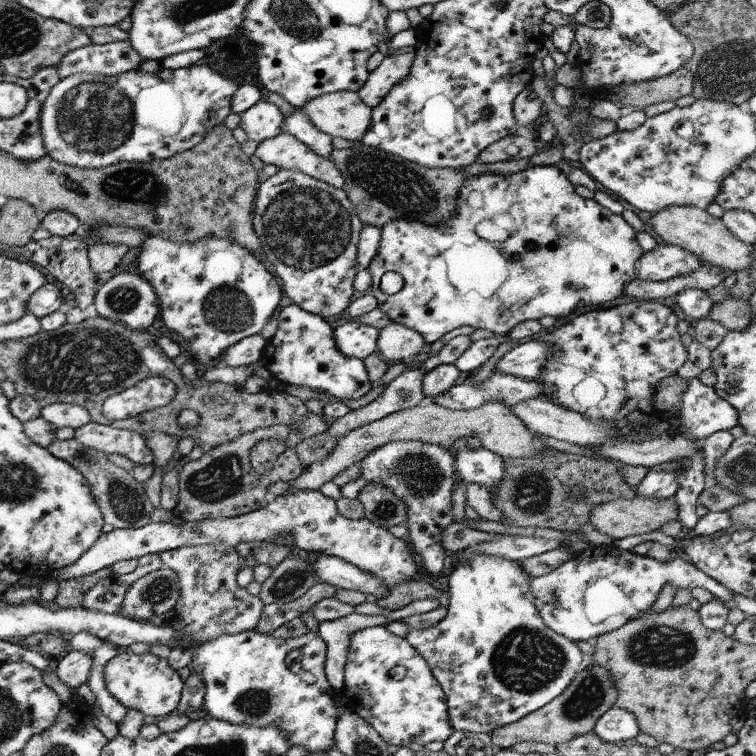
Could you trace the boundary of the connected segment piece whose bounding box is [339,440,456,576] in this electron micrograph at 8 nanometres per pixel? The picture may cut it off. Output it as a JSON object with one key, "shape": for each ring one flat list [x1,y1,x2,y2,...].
{"shape":[[419,440,391,441,381,444,367,456,363,456,356,465,359,476,339,487,343,497,355,499,361,488,369,482,389,488,405,506,407,515,405,526,408,529,407,540,419,556,421,570,429,576,437,576,447,562,445,549,440,544,440,535,448,524,453,522,451,516,451,491,456,481,454,458,449,449]]}

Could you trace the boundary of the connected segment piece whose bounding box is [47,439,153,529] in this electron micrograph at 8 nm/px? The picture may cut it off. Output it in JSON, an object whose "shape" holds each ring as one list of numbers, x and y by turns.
{"shape":[[55,439,49,444,47,450,55,458,71,464,85,478,86,485,90,488,91,496,95,499,105,524,111,524,113,529,126,529,131,526,138,529,151,523,149,516,153,507,143,491,144,483,139,484,130,472,125,472,117,468,115,464,111,464,106,454,81,446,75,439]]}

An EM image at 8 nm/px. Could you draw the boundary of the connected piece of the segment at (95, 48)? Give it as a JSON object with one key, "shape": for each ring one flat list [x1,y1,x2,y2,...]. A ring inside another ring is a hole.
{"shape":[[113,40,105,44,89,43,63,54,56,71,59,79,83,73,113,77,137,70,142,62,128,40]]}

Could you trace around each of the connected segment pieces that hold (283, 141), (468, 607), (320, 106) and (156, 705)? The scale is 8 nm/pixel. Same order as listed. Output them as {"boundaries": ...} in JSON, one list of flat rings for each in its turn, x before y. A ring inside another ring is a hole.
{"boundaries":[[[279,132,277,136,257,143,253,155,265,165,302,172,333,188,341,189,344,183,331,159,313,154,306,144,301,144,289,133]],[[473,554,471,560,452,564,447,588,449,603,443,619,432,627,415,630,407,627,405,640,427,662,445,695,447,718,453,730,490,734,495,729,523,718,553,700,583,670,579,648,545,626,529,592,530,577,511,560]],[[337,91,315,96,300,107,307,120,331,138,360,141,367,124,371,122,371,110,356,92]],[[123,651,111,657,103,665,105,690,127,710,137,710,156,720,167,717,177,708,182,682,177,670,167,664,167,658,157,657,151,652,134,655]]]}

